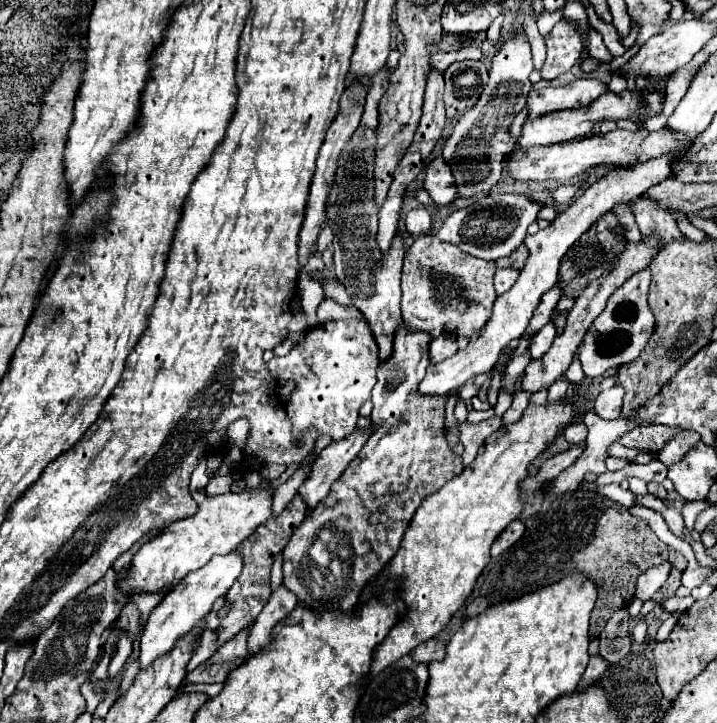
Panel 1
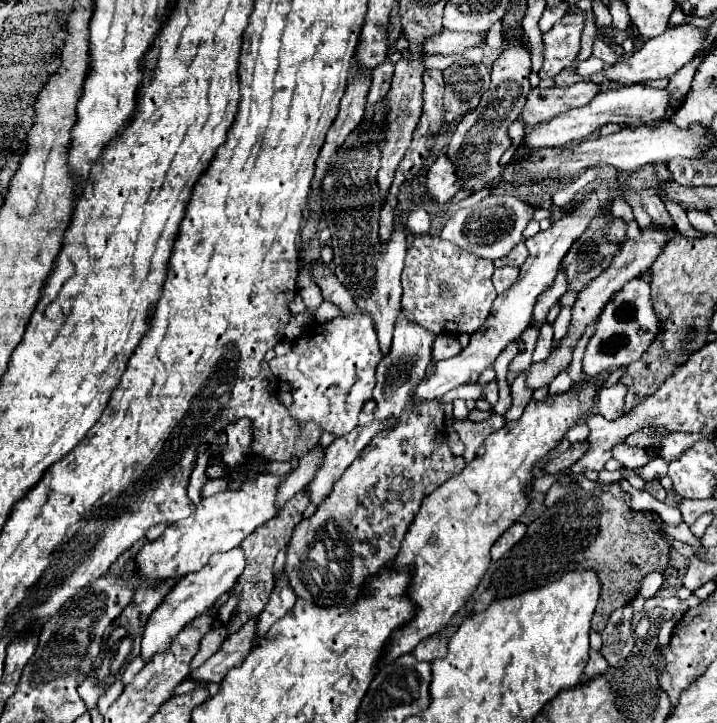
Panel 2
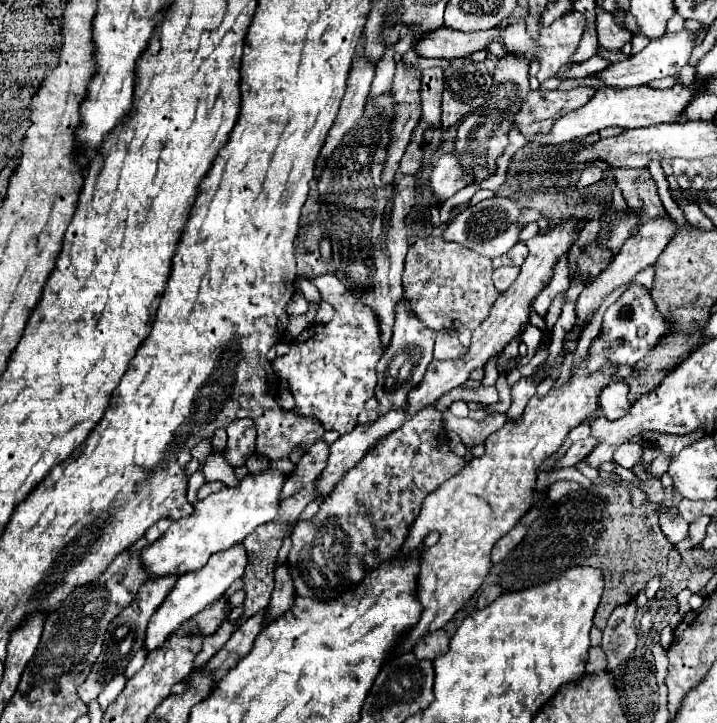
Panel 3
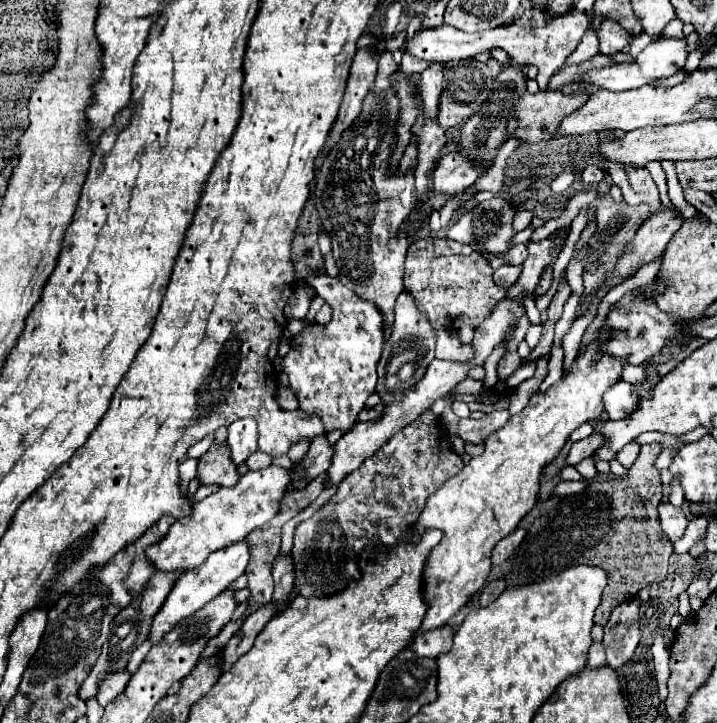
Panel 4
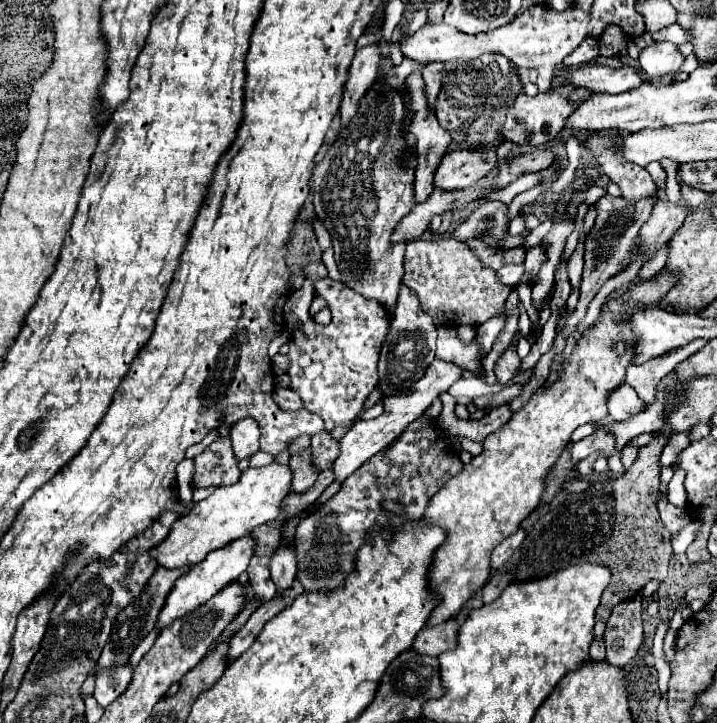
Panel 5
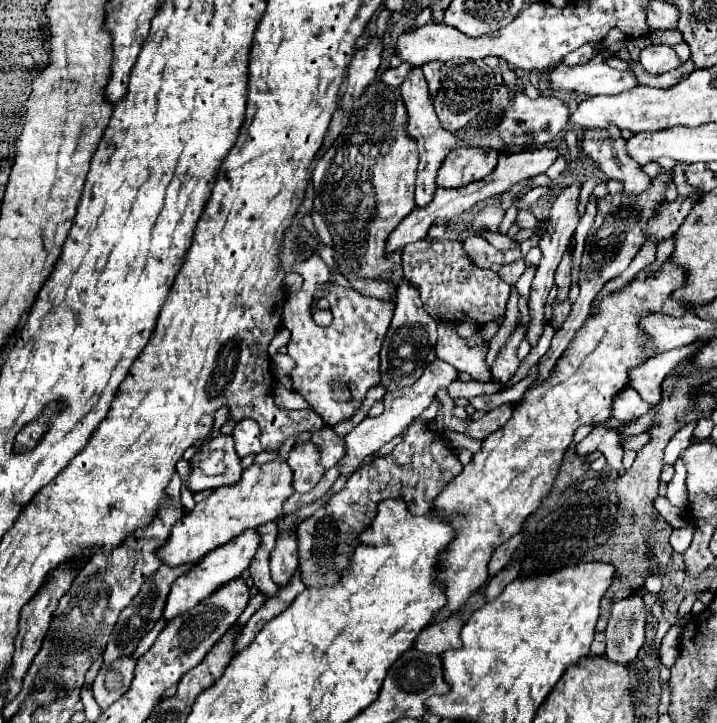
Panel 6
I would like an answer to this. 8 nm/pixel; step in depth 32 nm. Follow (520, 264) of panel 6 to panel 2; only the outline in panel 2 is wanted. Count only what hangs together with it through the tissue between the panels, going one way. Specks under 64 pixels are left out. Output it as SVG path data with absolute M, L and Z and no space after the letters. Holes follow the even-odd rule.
M512 266L496 268L496 270L494 270L494 276L492 276L492 282L494 282L496 292L502 294L504 290L508 290L508 286L512 286L512 282L516 280L516 274L518 274L518 270L512 268Z

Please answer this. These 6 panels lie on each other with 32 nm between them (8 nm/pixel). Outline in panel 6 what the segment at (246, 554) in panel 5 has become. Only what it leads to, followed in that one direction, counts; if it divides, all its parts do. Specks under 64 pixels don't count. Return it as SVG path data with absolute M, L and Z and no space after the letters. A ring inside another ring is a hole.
M246 530L244 534L240 534L240 538L232 538L232 542L228 542L228 546L218 546L218 550L210 550L202 558L200 564L196 564L188 574L182 574L172 584L172 590L168 594L168 602L166 602L166 608L164 608L164 618L170 620L176 614L182 614L184 610L190 610L192 606L196 606L196 602L200 602L202 598L208 598L224 582L230 582L232 578L240 576L250 566L258 546L260 546L258 530Z

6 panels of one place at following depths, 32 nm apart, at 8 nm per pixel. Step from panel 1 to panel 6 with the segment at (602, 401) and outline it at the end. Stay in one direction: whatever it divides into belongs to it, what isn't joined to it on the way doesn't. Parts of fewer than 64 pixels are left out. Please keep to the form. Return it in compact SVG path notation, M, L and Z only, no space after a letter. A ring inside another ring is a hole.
M634 388L624 390L620 398L616 398L616 406L612 406L612 418L618 422L632 422L652 410L652 404L640 398L640 394Z

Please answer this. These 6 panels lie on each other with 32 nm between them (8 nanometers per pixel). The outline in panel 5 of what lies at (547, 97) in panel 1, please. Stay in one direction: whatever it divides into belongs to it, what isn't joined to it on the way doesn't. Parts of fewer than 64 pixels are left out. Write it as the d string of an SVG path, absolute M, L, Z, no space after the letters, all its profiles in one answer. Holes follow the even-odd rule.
M520 94L508 110L506 122L502 126L502 136L506 142L512 142L512 144L530 144L530 146L546 144L558 136L558 132L564 128L566 118L572 112L574 112L574 106L558 94L538 94L534 98Z

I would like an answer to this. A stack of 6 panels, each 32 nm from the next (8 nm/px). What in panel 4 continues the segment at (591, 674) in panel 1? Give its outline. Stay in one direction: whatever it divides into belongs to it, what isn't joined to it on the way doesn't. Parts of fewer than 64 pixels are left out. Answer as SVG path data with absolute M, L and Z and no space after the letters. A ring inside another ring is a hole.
M594 642L592 646L590 646L590 658L588 658L588 668L598 668L598 666L602 666L602 664L606 664L606 656L604 656L604 646L602 646L602 642Z

